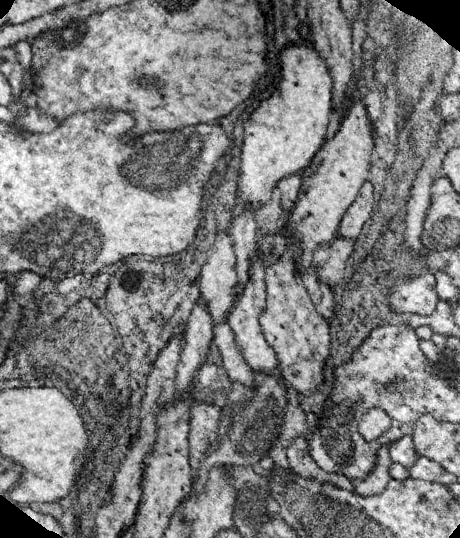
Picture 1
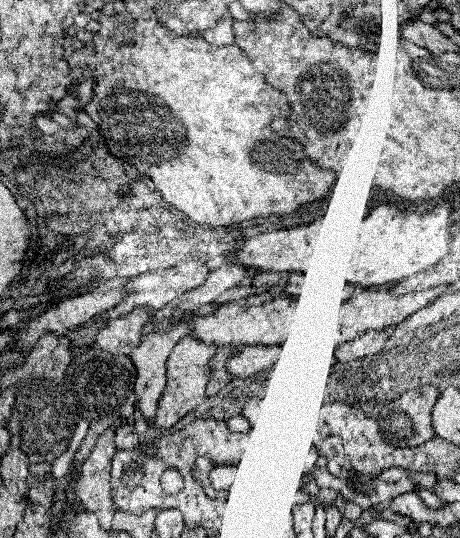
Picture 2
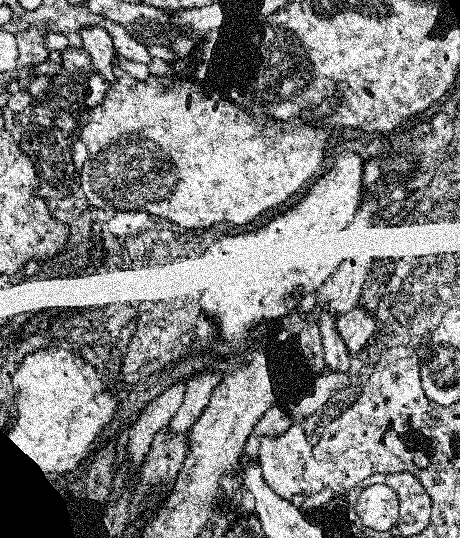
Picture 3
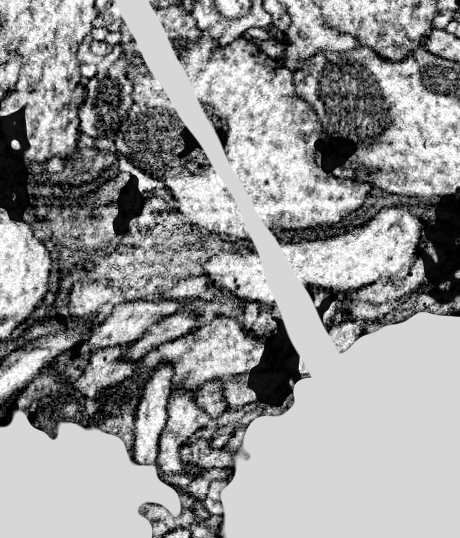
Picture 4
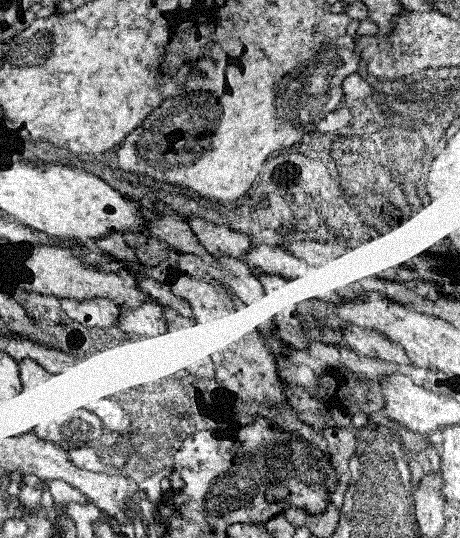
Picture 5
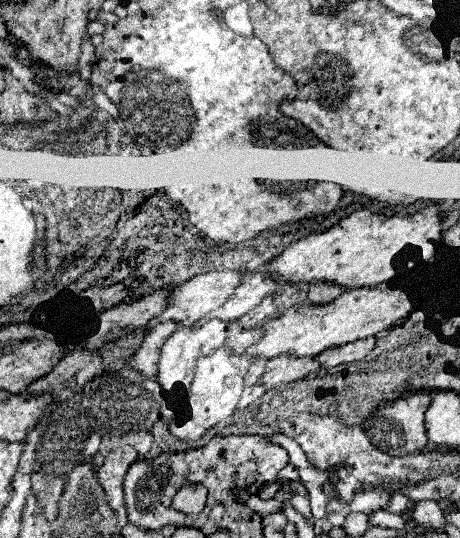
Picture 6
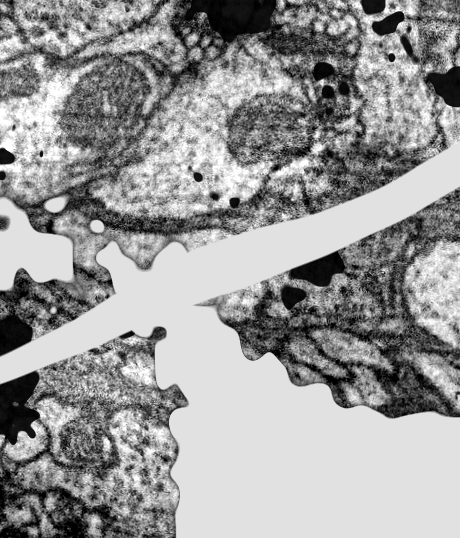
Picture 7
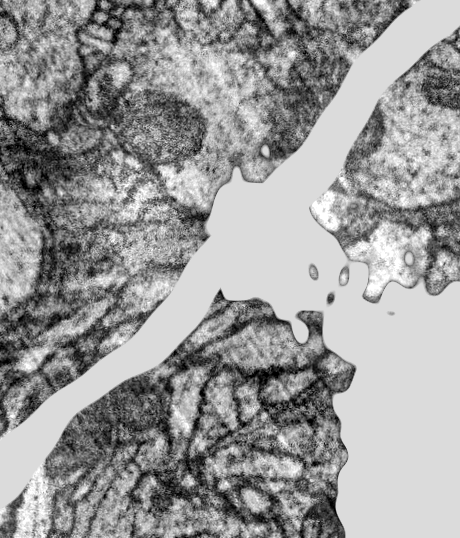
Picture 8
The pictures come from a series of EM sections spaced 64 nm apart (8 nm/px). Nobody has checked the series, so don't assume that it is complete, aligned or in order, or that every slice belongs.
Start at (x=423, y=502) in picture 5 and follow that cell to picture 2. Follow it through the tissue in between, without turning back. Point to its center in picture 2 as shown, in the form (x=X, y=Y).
(x=32, y=533)

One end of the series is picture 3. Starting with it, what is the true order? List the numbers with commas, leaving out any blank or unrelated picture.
3, 7, 4, 8, 2, 6, 1, 5

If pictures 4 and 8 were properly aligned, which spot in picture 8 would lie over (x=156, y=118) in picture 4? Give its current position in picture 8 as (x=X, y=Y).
(x=158, y=107)

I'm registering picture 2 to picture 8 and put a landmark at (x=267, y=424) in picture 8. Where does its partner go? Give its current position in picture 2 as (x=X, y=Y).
(x=226, y=405)

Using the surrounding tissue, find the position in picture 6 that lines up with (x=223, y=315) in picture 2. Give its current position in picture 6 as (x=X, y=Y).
(x=245, y=339)

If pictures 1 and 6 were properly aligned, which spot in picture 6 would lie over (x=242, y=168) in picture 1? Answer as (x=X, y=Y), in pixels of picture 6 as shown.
(x=317, y=233)

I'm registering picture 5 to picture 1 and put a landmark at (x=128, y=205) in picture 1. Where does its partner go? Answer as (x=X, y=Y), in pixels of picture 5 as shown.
(x=230, y=132)

